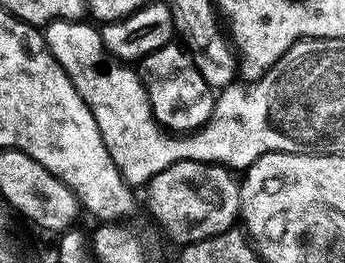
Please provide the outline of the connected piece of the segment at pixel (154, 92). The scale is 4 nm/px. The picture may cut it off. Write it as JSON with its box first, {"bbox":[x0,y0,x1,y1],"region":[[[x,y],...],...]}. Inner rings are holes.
{"bbox":[138,44,216,132],"region":[[[169,44],[150,52],[138,63],[138,73],[150,100],[152,115],[169,132],[191,132],[203,126],[216,106],[213,87],[202,80],[202,72],[180,44]]]}

